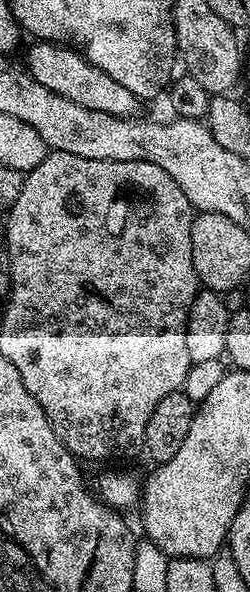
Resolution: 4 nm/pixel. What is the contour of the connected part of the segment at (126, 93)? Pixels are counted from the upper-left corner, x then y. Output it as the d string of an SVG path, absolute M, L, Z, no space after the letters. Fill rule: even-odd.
M35 41L27 49L25 68L31 78L41 87L49 87L61 99L69 99L69 103L77 103L80 107L89 107L89 111L105 111L105 115L129 117L138 114L141 105L140 98L133 95L133 91L121 87L117 79L105 75L101 67L87 60L77 49L66 45L56 45L54 41Z

